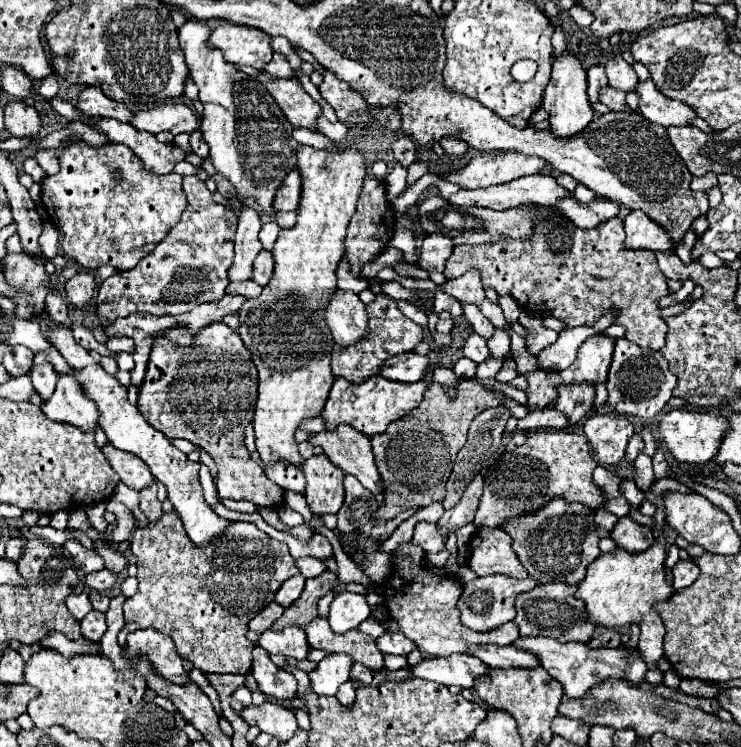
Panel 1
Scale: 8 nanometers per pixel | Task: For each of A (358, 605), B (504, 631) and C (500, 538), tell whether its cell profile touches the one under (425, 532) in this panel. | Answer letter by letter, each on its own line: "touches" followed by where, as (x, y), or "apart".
A: apart
B: touches (419, 546)
C: apart

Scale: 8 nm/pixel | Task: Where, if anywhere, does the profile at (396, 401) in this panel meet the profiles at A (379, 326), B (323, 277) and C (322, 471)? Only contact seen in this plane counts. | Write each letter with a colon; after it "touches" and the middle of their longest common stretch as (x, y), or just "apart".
A: touches (358, 383)
B: touches (327, 397)
C: apart

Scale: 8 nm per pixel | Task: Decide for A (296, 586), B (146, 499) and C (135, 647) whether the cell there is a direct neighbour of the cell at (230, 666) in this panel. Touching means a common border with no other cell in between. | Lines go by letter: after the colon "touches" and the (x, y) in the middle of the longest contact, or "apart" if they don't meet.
A: touches (284, 583)
B: touches (157, 518)
C: touches (168, 638)

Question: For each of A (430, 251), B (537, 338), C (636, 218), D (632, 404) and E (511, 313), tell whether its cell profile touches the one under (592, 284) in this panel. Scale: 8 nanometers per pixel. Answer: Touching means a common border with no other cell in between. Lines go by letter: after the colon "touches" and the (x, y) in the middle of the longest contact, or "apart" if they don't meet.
A: touches (447, 258)
B: touches (531, 313)
C: touches (630, 247)
D: touches (641, 346)
E: touches (512, 298)

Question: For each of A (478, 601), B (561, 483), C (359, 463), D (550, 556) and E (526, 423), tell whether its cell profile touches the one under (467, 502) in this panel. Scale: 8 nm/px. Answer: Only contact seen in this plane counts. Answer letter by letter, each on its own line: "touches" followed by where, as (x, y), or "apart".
A: apart
B: touches (479, 498)
C: apart
D: apart
E: apart

